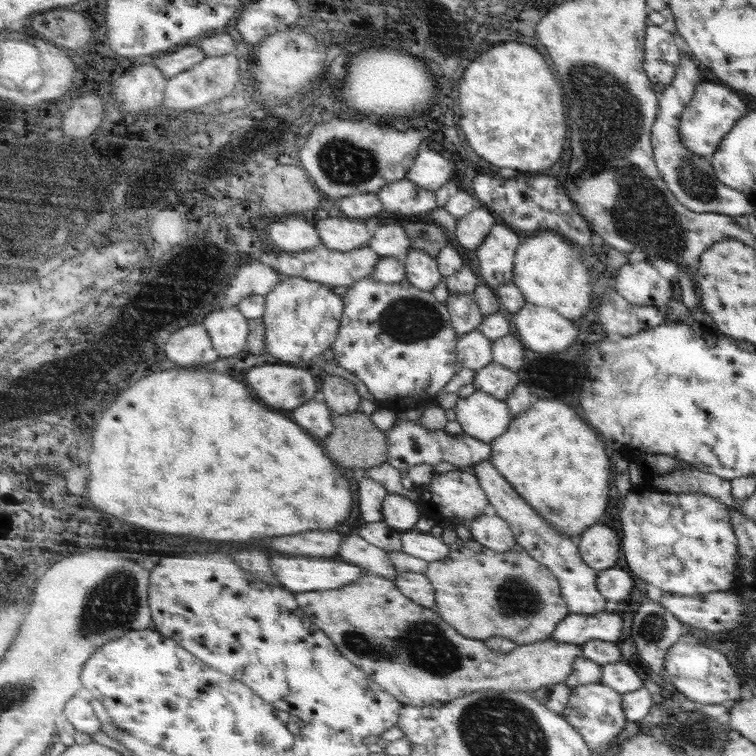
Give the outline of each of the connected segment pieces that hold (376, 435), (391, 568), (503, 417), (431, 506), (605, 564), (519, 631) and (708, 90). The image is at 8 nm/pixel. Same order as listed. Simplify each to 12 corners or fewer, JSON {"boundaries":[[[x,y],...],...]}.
{"boundaries":[[[363,412],[333,414],[323,440],[351,470],[387,462],[387,432]],[[359,532],[345,534],[339,556],[397,580],[389,552]],[[483,392],[453,408],[463,434],[495,442],[511,422],[505,402]],[[451,470],[421,488],[425,510],[465,522],[489,504],[475,474]],[[603,524],[577,536],[579,558],[595,572],[613,568],[615,532]],[[471,538],[423,574],[463,636],[517,646],[569,614],[523,546]],[[701,82],[679,114],[677,142],[707,164],[745,114],[727,88]]]}

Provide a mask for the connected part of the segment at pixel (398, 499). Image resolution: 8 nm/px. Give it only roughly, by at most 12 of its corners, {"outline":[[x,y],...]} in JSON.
{"outline":[[389,492],[383,506],[385,522],[399,532],[415,528],[425,510]]}

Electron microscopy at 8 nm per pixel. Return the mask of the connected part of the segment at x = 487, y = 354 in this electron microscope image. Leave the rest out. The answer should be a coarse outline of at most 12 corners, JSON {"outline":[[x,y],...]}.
{"outline":[[479,330],[461,336],[455,354],[471,372],[493,362],[491,342]]}

